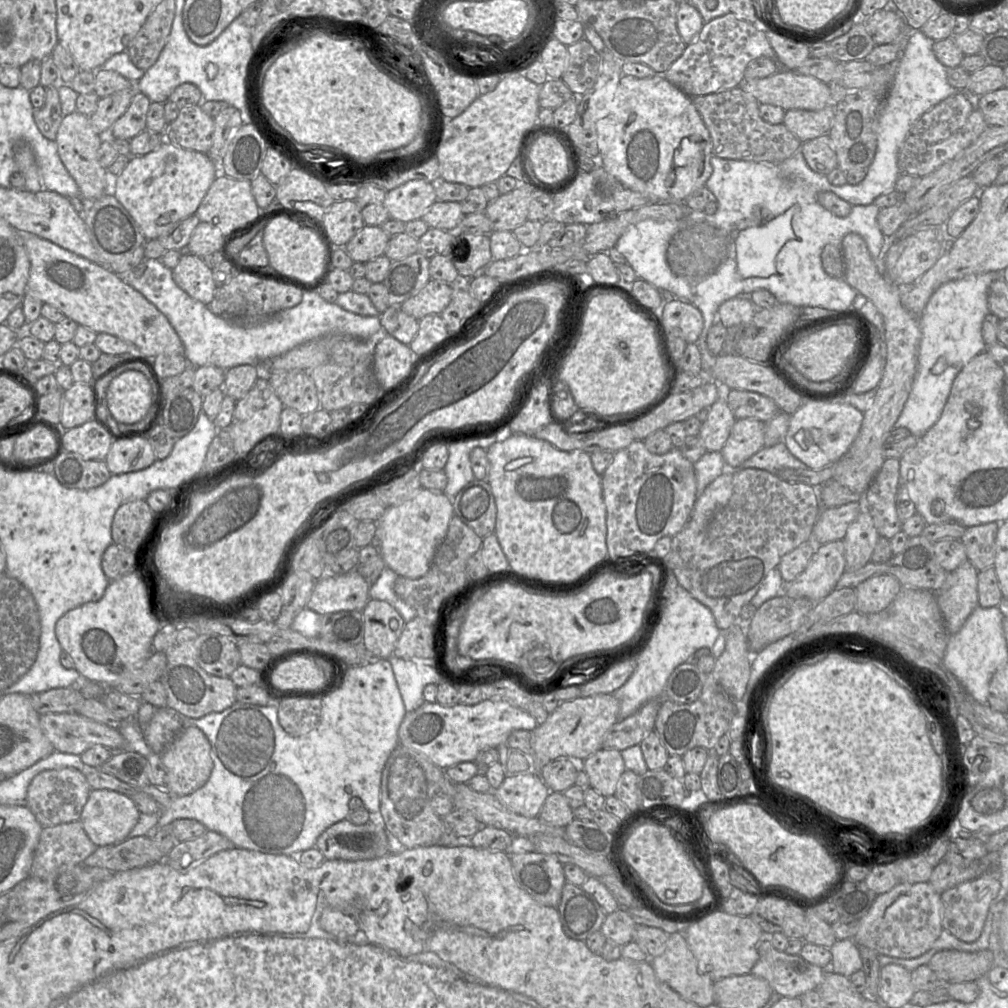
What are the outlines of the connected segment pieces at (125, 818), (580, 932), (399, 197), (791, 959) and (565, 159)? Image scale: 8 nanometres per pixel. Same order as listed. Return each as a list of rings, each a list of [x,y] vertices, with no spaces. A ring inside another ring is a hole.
[[[107,789],[91,790],[79,821],[91,841],[100,847],[125,840],[140,814],[125,794]]]
[[[568,881],[563,886],[557,910],[565,934],[577,940],[585,940],[599,931],[608,915],[592,895]]]
[[[412,180],[388,191],[384,206],[389,219],[407,223],[421,219],[436,201],[436,183]]]
[[[766,936],[759,943],[759,959],[751,971],[765,979],[776,994],[793,998],[818,989],[826,972],[827,969],[806,961],[799,954],[777,950]]]
[[[540,136],[531,145],[529,158],[538,179],[555,183],[569,173],[569,155],[563,144],[554,137]]]

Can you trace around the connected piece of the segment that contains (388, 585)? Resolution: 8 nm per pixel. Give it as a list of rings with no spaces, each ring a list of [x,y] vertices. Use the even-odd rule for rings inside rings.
[[[385,567],[378,579],[371,584],[369,598],[388,602],[400,613],[405,622],[409,622],[417,617],[417,612],[394,591],[394,584],[398,577],[392,569]]]

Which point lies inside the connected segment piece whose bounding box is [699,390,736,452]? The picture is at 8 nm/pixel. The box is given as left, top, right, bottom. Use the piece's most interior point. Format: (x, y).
(714, 431)

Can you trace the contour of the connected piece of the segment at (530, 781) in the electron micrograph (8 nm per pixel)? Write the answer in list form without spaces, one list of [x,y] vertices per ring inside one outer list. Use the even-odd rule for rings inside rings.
[[[524,773],[506,777],[495,792],[512,811],[538,817],[551,791],[538,773]]]

